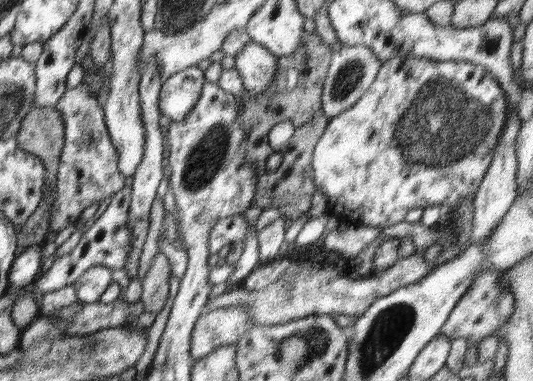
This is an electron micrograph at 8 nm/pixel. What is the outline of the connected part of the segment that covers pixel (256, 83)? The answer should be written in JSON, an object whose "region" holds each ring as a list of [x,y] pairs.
{"region":[[[250,41],[246,46],[239,51],[238,56],[235,56],[235,70],[243,81],[243,90],[248,95],[260,95],[266,92],[270,87],[274,75],[276,75],[277,56],[274,56],[265,46],[257,42]]]}

